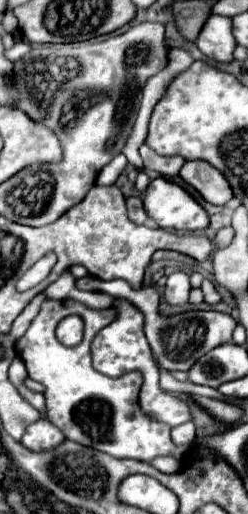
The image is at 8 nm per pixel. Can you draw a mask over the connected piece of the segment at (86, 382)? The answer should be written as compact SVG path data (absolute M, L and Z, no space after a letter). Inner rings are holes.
M48 299L42 305L40 315L32 321L26 335L16 343L16 351L26 365L28 377L46 385L46 409L42 411L42 417L56 425L66 439L78 441L80 445L98 449L116 459L136 459L150 463L154 457L168 455L182 461L186 457L184 453L190 451L190 445L174 445L170 427L152 421L152 417L146 415L138 403L142 375L138 375L138 371L130 371L112 379L92 369L90 341L102 327L114 321L114 315L116 309L112 307L94 311L72 299ZM68 315L80 315L86 321L84 339L76 347L64 347L54 335L56 325Z

